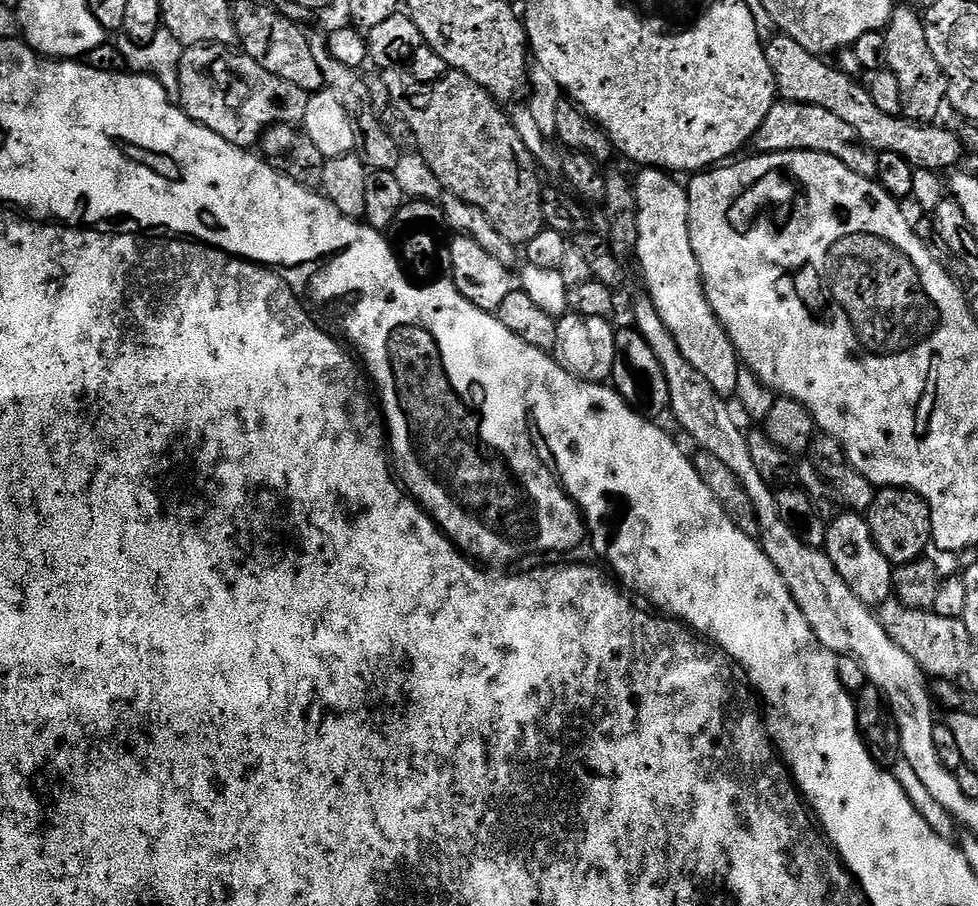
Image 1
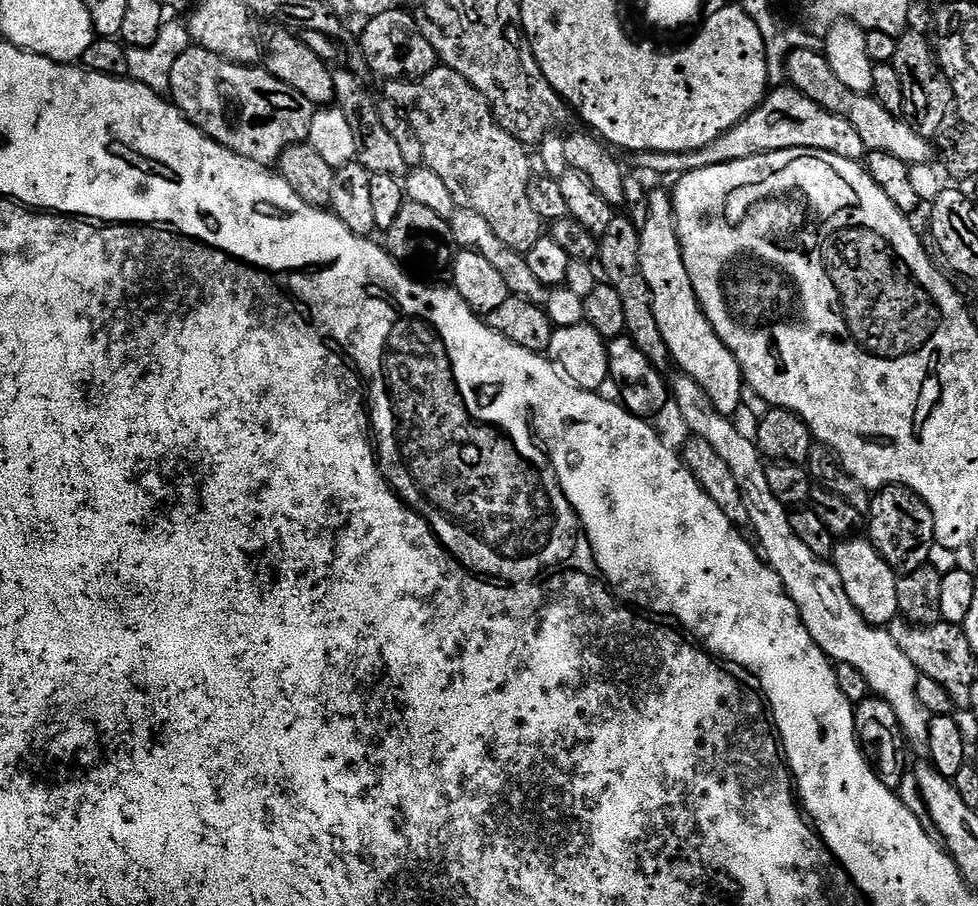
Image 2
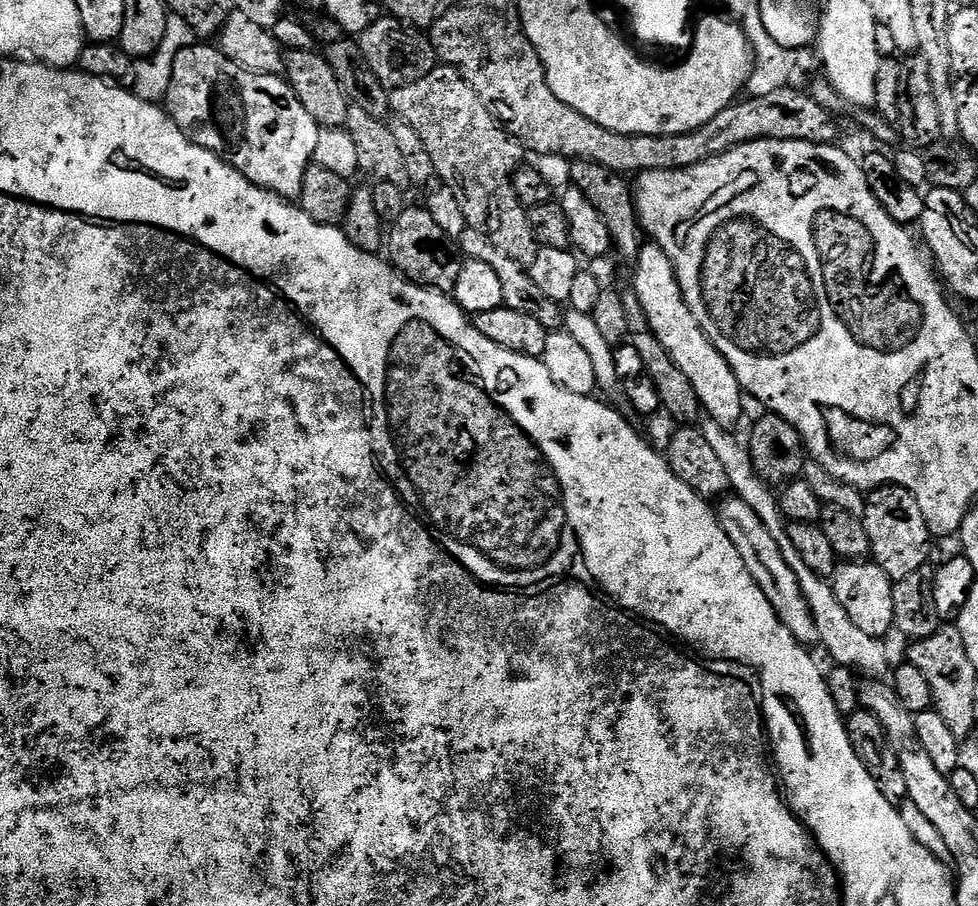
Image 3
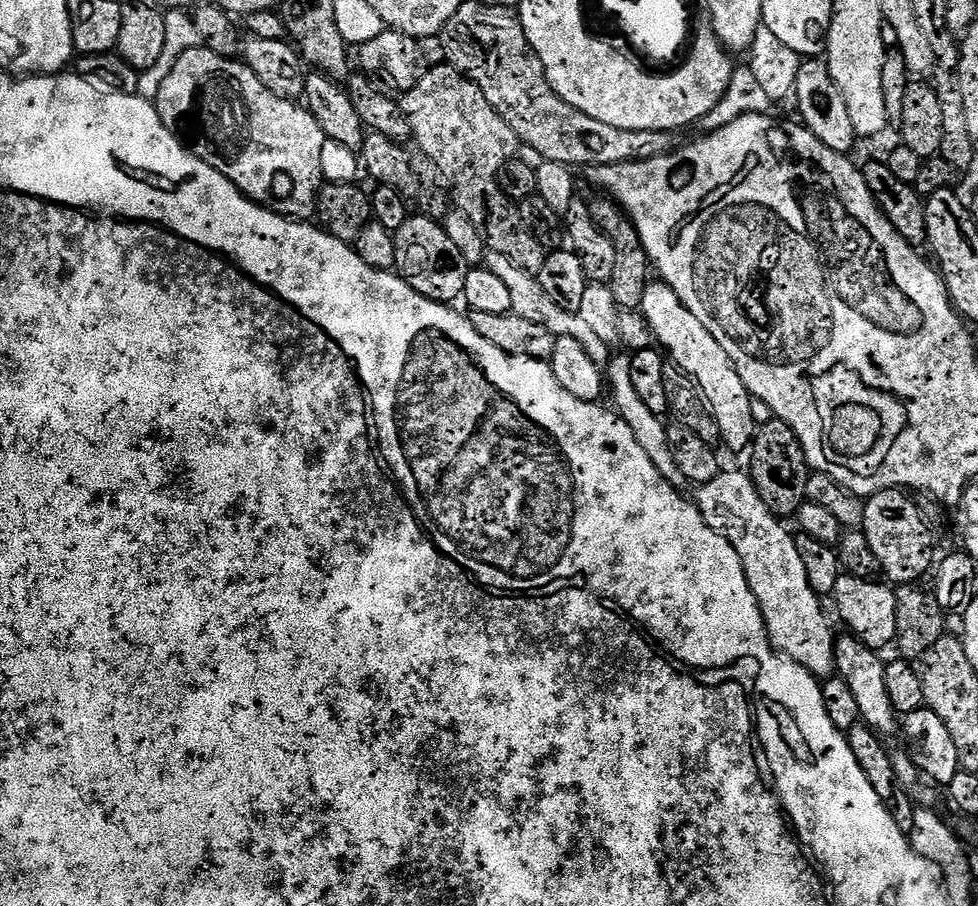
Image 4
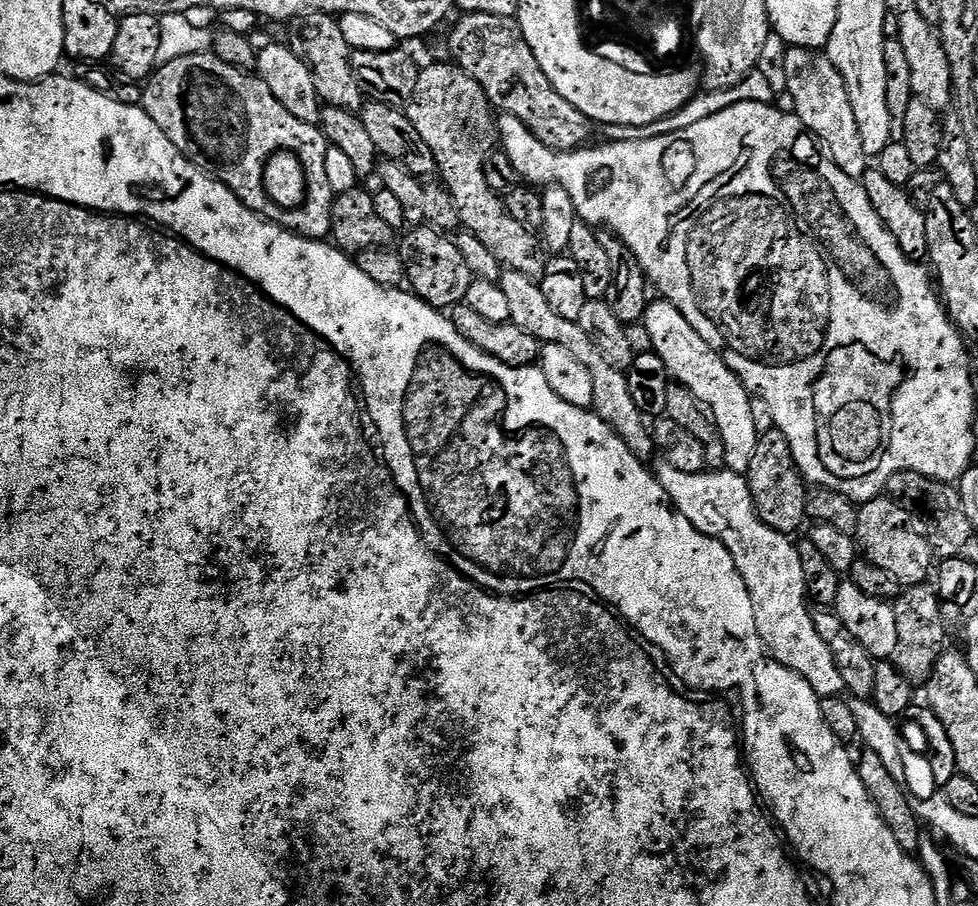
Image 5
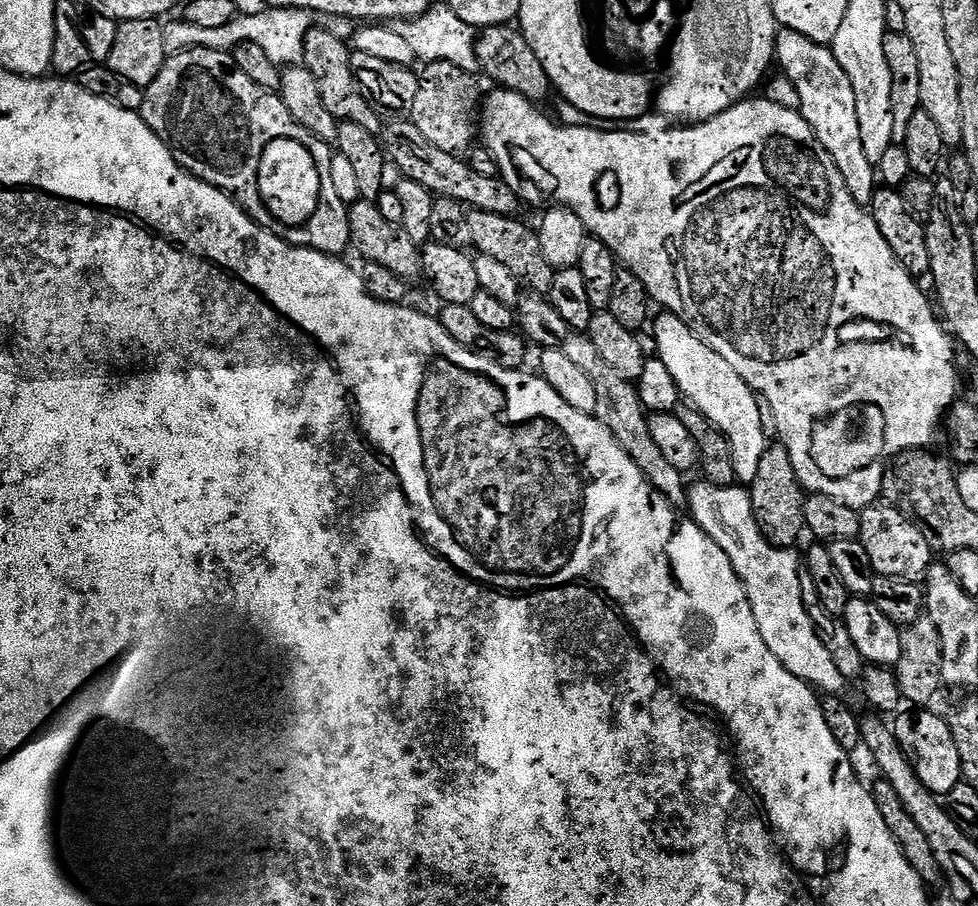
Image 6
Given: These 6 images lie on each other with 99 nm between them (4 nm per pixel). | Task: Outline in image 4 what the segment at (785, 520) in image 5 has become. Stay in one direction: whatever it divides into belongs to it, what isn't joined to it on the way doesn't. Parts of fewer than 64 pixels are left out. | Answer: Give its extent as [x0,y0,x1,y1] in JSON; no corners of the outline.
[750,418,810,518]

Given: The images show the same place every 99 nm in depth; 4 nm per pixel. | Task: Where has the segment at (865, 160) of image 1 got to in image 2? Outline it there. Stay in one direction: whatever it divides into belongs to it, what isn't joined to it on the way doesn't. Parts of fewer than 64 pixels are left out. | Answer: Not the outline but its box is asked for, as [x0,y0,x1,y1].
[634,86,866,178]

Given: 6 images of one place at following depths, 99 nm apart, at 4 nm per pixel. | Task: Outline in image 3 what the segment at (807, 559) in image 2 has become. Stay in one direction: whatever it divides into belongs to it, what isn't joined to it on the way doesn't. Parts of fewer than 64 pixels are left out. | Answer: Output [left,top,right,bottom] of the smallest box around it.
[702,418,888,678]

